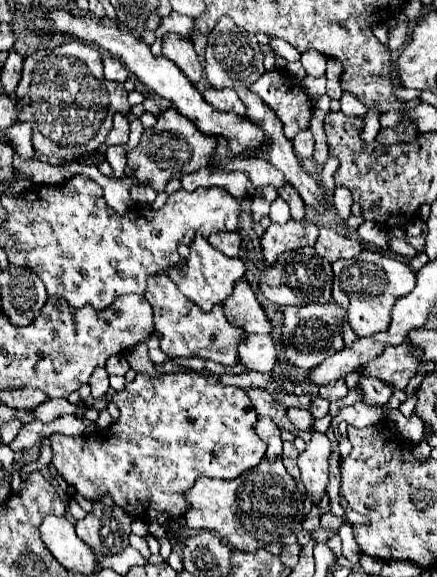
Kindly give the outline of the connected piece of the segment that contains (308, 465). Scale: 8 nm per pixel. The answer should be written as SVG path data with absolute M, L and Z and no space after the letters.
M311 430L311 440L307 442L307 450L299 454L301 480L311 492L311 500L319 502L325 496L325 488L329 482L329 438L323 432Z

